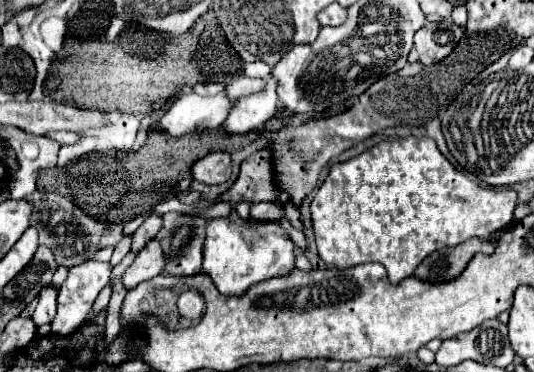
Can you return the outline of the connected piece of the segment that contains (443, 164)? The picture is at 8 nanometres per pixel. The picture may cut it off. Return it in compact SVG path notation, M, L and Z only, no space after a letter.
M407 137L381 141L345 163L335 163L311 201L311 215L321 261L339 269L375 261L387 269L389 281L399 285L403 279L411 277L417 265L433 251L455 247L469 237L487 239L495 231L505 229L509 223L513 223L515 207L517 193L513 189L483 189L451 165L441 155L433 139Z

